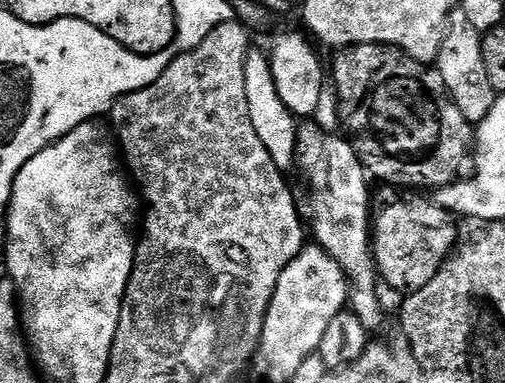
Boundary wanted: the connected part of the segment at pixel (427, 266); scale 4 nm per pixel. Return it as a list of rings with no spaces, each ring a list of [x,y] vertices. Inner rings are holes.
[[[410,195],[407,201],[394,201],[382,210],[375,212],[372,217],[372,248],[374,251],[374,264],[378,270],[381,284],[396,292],[406,295],[420,291],[440,269],[447,260],[454,244],[458,240],[459,222],[455,214],[440,207],[433,200],[425,201],[425,196]]]

